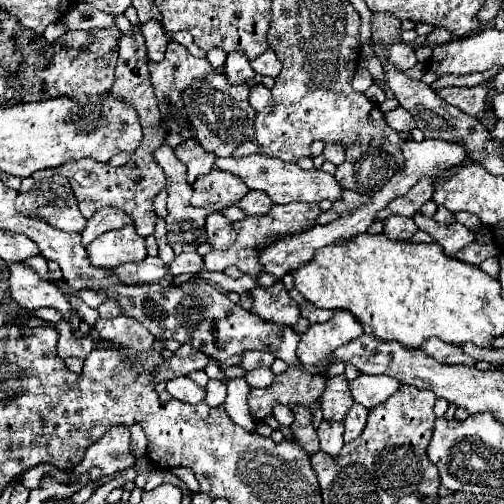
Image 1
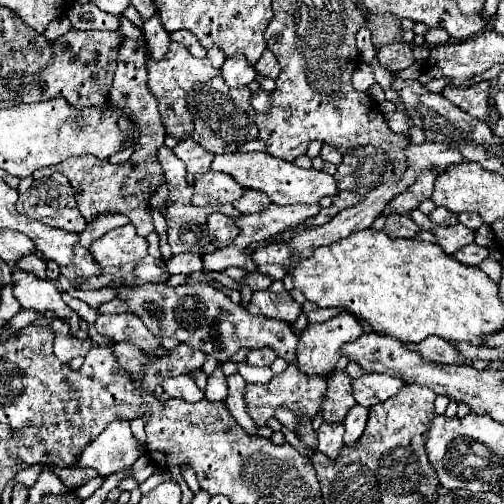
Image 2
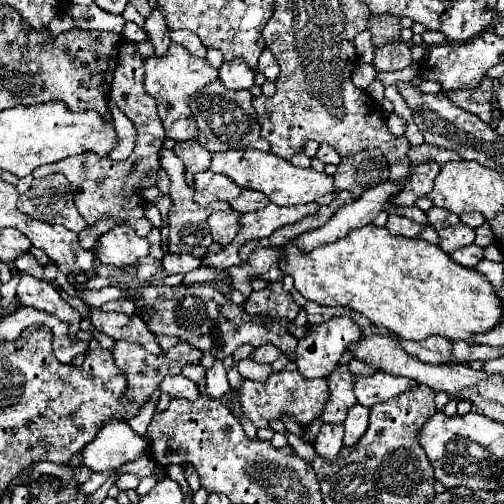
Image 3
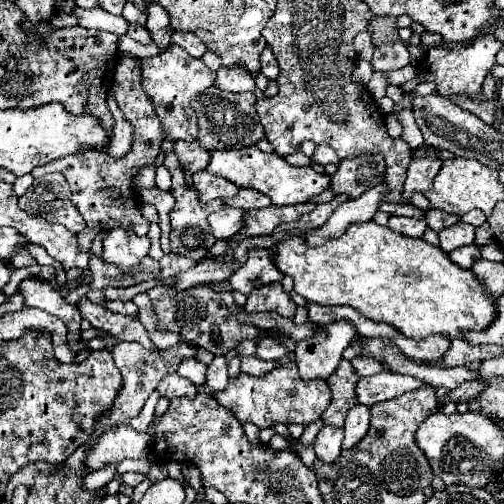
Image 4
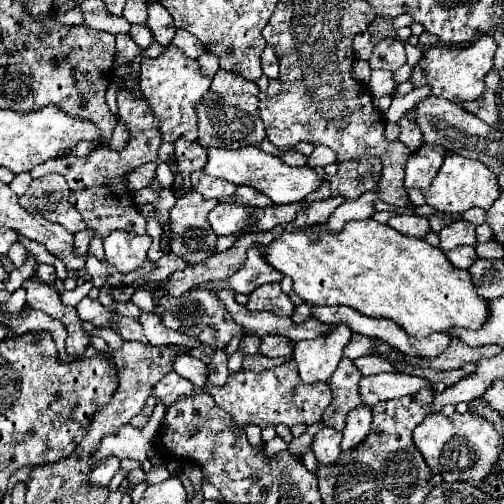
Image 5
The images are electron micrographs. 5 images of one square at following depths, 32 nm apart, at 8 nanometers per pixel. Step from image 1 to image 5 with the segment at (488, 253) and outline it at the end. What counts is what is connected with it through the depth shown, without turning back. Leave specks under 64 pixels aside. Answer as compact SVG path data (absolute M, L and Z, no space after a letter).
M460 246L460 248L446 252L446 258L450 260L454 268L466 270L472 264L472 260L476 260L476 252L474 252L474 246Z

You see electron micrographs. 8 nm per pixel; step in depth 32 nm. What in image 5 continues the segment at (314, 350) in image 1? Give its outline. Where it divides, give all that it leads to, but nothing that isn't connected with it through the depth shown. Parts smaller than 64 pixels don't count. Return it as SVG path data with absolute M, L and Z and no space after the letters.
M346 324L334 326L332 332L318 336L314 340L300 340L294 348L294 362L302 384L328 382L334 374L342 350L350 340L352 330Z

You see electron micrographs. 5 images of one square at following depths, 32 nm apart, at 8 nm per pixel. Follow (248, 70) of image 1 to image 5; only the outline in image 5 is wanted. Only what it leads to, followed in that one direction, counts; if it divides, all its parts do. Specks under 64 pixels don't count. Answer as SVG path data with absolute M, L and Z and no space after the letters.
M224 70L216 72L210 84L210 90L214 94L252 94L252 96L260 94L260 88L256 86L256 82L244 80L242 76L236 76L234 72L224 72Z

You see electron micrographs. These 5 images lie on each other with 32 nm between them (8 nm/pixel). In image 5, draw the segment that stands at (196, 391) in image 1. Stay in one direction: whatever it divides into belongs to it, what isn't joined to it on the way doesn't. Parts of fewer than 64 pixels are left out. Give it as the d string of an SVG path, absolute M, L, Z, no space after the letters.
M168 372L154 388L152 388L152 396L156 398L158 404L164 404L166 408L174 404L176 398L180 396L190 396L194 394L194 386L190 380L178 376L176 372Z

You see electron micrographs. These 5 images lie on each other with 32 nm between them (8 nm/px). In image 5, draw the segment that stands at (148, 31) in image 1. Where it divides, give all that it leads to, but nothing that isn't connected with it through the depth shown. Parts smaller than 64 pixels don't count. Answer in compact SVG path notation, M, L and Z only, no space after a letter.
M150 2L148 4L148 28L154 34L154 40L160 44L170 44L170 40L176 34L174 20L166 8L162 8L160 2Z

